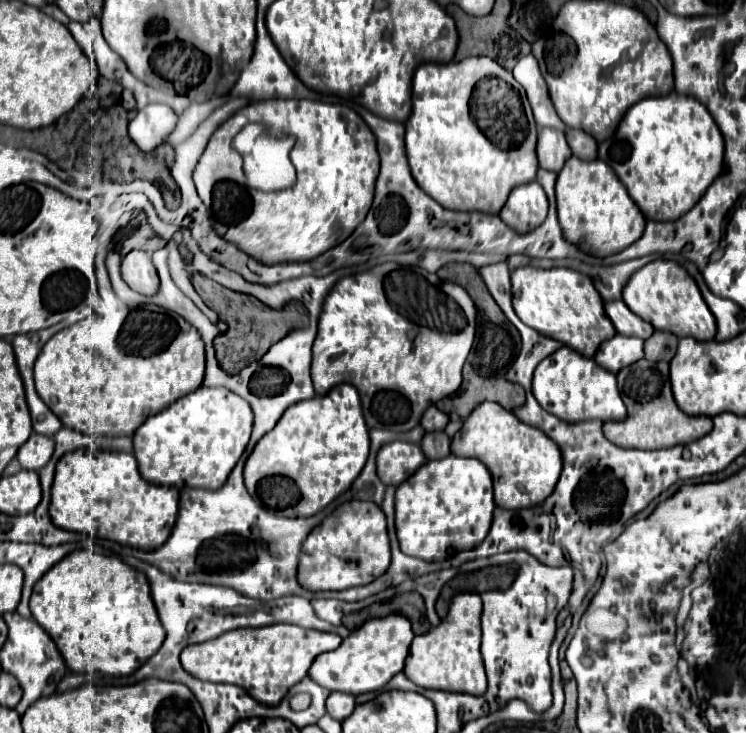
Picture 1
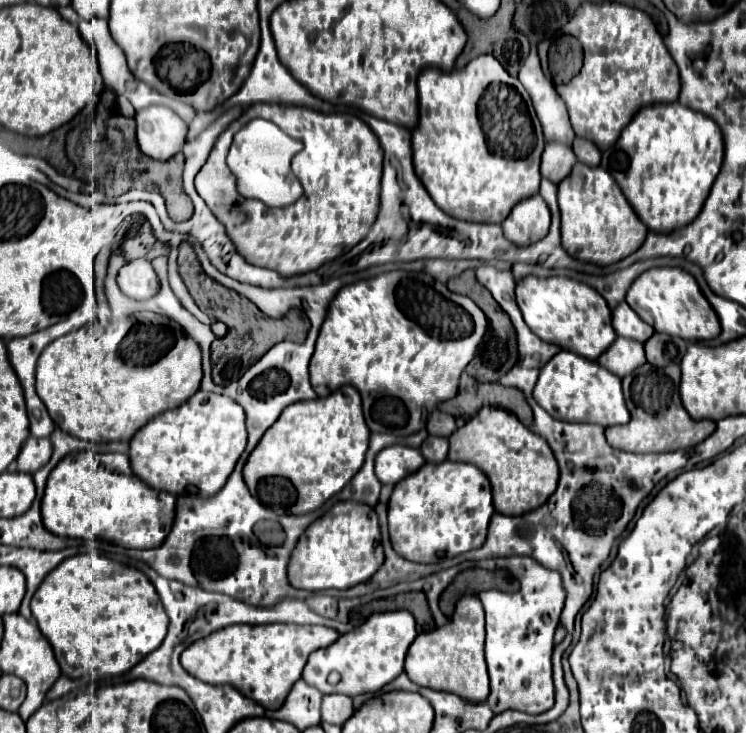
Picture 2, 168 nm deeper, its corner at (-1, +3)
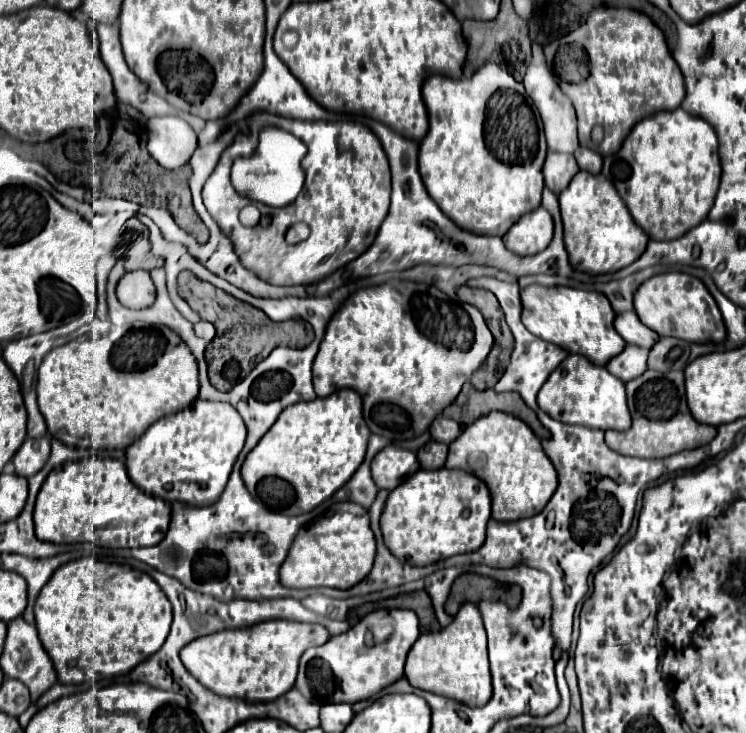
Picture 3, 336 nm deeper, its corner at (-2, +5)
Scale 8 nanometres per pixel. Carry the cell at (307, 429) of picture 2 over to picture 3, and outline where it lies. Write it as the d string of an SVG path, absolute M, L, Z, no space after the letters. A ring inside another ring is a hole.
M350 388L338 390L328 398L292 404L278 416L278 424L274 424L274 428L270 428L246 456L242 464L242 480L248 492L252 492L254 498L258 494L258 498L274 512L290 516L312 512L342 488L362 464L368 436L370 430L362 418L362 400L358 392ZM342 446L350 448L342 450ZM266 476L272 478L266 480Z

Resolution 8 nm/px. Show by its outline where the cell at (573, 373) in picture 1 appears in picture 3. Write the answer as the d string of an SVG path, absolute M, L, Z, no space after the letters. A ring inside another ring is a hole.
M578 354L568 356L548 376L538 392L538 406L550 418L566 424L580 424L598 430L626 430L632 424L626 404L624 382L612 376L604 366L596 366Z

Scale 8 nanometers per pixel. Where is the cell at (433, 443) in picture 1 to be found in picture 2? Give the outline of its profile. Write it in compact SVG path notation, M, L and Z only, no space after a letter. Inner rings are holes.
M427 436L427 440L421 444L419 450L427 462L443 462L447 458L449 442L447 438L441 438L441 436Z

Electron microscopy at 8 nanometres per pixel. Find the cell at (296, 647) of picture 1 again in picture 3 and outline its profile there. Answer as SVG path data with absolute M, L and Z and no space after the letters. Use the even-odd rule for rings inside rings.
M266 620L256 626L196 638L180 650L180 660L202 686L220 696L270 702L294 686L302 652L310 646L322 646L328 638L328 630L320 624Z

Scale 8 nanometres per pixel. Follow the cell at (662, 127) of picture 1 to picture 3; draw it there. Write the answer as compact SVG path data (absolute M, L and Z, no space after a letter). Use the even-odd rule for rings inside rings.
M676 108L672 112L656 112L650 118L638 122L622 148L604 158L602 174L614 184L622 200L626 202L634 222L654 240L676 240L682 238L690 228L696 228L706 220L714 196L720 186L720 158L718 158L718 140L710 124L692 116L690 112Z

